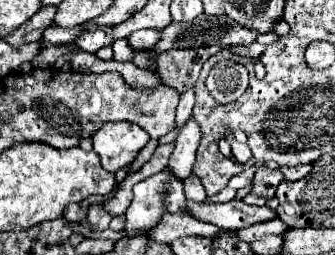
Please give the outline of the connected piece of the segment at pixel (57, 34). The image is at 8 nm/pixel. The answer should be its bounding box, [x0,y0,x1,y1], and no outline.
[44,27,74,43]

